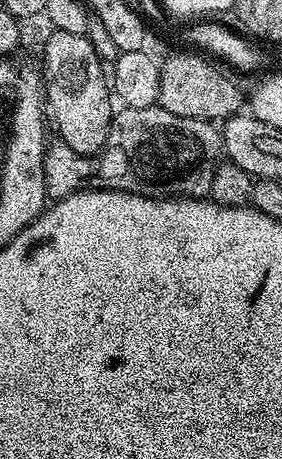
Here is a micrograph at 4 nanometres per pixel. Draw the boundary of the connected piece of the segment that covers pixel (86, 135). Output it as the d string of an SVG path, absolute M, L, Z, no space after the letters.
M53 30L50 35L45 42L43 89L47 95L47 110L52 125L53 122L57 125L56 137L65 142L67 148L75 148L75 152L100 155L115 113L106 67L85 34Z

